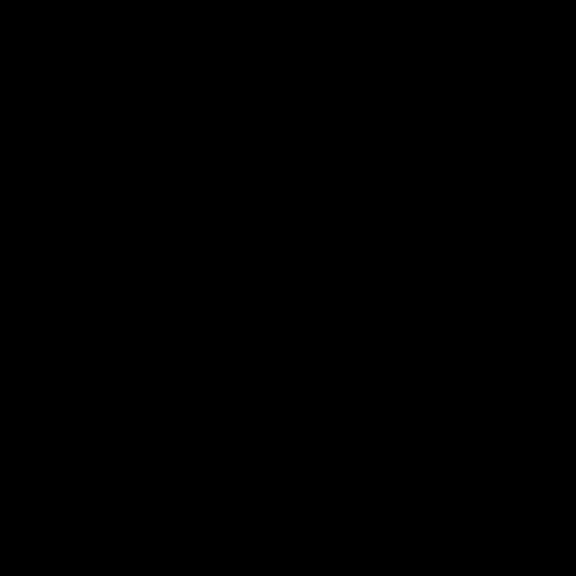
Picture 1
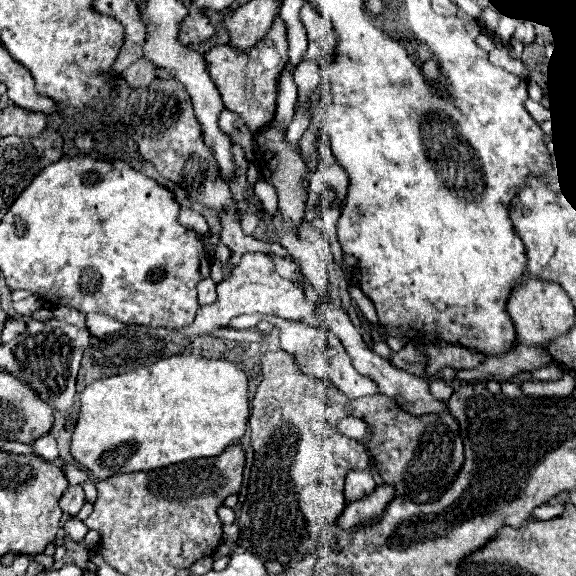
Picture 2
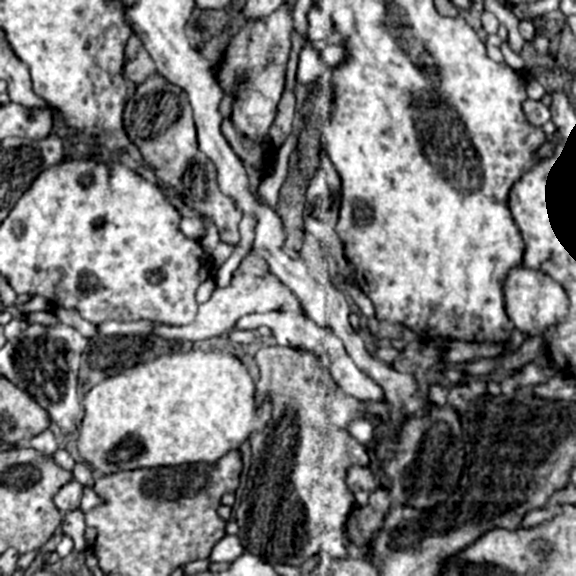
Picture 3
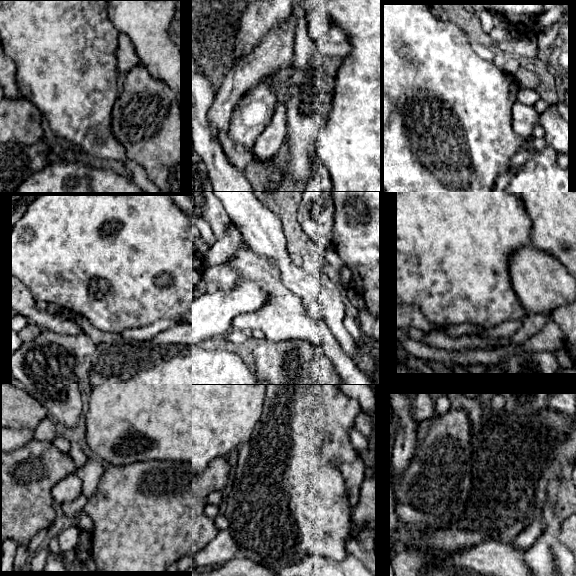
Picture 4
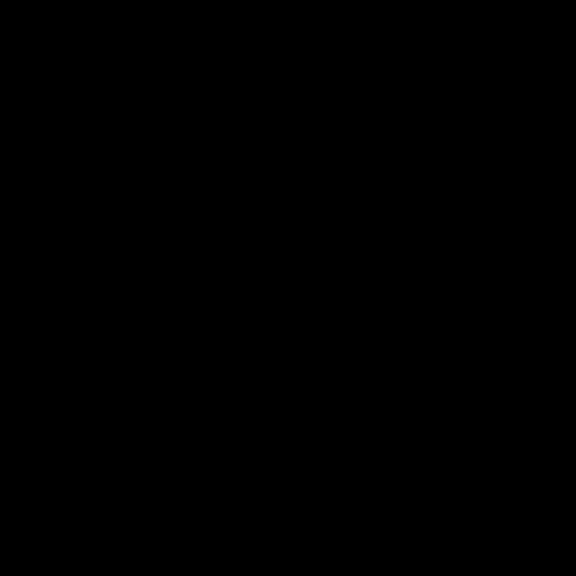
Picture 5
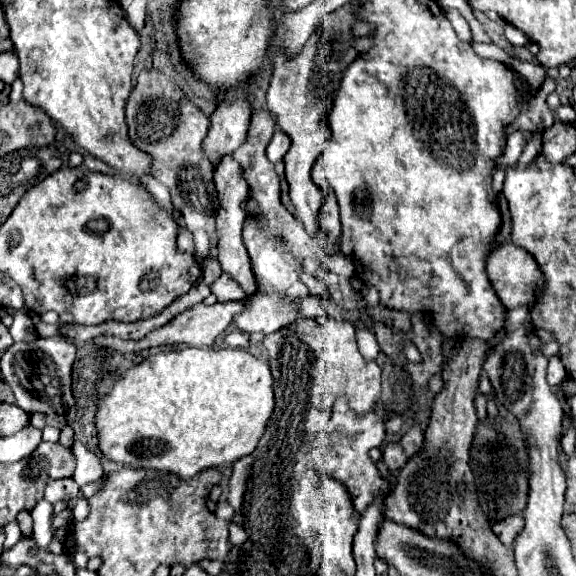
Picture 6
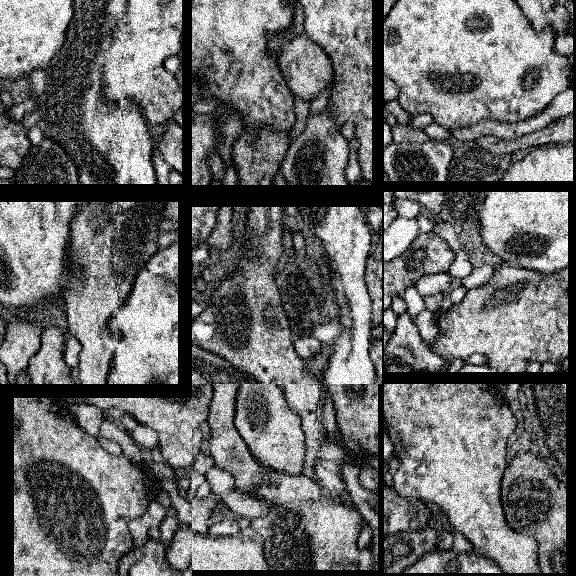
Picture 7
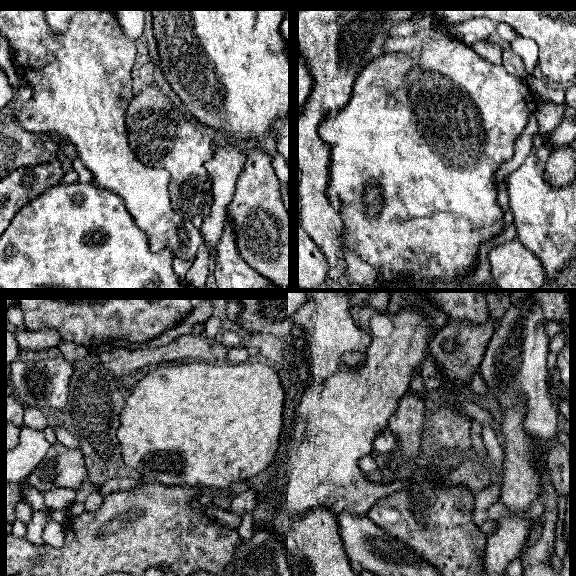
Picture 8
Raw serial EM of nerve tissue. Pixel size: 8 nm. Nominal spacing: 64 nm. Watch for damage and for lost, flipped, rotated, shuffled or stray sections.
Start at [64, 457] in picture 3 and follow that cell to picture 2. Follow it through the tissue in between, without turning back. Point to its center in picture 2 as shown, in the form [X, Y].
[76, 477]

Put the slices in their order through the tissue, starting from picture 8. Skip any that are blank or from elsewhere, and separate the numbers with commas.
8, 7, 6, 4, 3, 2

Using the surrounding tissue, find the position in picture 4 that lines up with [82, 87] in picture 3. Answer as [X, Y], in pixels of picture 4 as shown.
[70, 88]

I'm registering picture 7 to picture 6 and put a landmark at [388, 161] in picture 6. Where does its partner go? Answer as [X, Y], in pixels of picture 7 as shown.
[18, 559]

